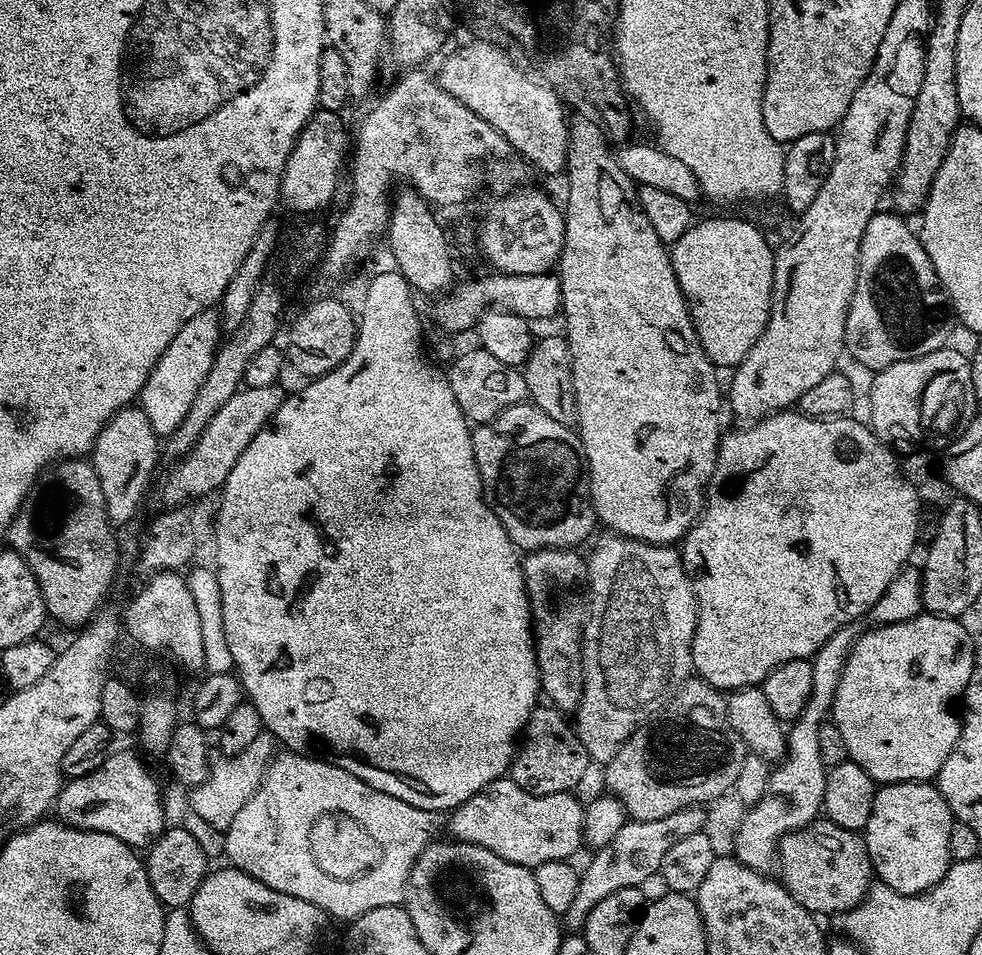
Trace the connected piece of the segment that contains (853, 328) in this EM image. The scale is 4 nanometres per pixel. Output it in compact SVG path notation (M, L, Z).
M877 211L876 215L870 218L862 234L856 285L846 314L844 331L847 355L852 355L862 367L872 368L871 370L894 366L894 362L906 362L910 358L922 358L922 354L930 354L945 347L949 343L948 335L952 332L953 324L949 305L941 295L940 280L936 277L934 266L922 246L919 235L913 229L911 232L900 221L903 219L899 215L890 216L884 211Z

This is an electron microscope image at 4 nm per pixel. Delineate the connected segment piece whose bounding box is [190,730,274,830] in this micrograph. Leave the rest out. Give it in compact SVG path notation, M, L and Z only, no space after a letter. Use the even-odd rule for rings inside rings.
M262 730L258 734L258 738L254 738L254 742L250 742L250 746L246 746L246 750L242 750L242 754L217 755L217 760L215 757L208 765L206 782L191 789L191 815L202 818L202 822L208 822L214 828L221 830L228 828L230 822L234 822L238 810L242 810L242 806L246 806L246 802L250 802L254 790L258 790L264 777L264 771L272 762L274 755L272 744L274 745L272 733Z

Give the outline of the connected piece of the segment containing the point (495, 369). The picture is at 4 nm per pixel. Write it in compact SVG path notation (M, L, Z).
M473 346L469 352L459 356L460 353L447 365L446 375L450 390L454 390L454 402L458 402L462 414L473 425L488 424L498 414L502 414L502 410L528 400L526 378L520 368L506 367L479 346Z

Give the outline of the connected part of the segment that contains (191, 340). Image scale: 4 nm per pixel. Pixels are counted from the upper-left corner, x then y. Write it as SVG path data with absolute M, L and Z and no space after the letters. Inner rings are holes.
M209 310L190 318L190 322L186 322L186 326L174 334L170 346L162 350L162 358L158 358L154 370L150 370L138 397L138 406L150 420L157 437L166 438L182 424L182 418L186 418L190 412L198 389L202 387L202 382L206 382L206 374L210 374L216 349L221 343L220 317L215 311Z

